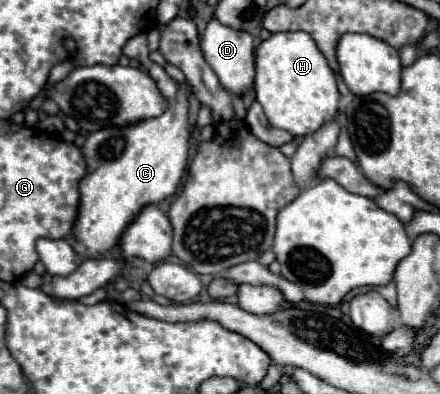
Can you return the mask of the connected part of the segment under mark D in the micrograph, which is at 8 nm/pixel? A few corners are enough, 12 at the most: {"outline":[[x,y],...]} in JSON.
{"outline":[[212,19],[202,53],[220,83],[244,95],[254,83],[252,35]]}

